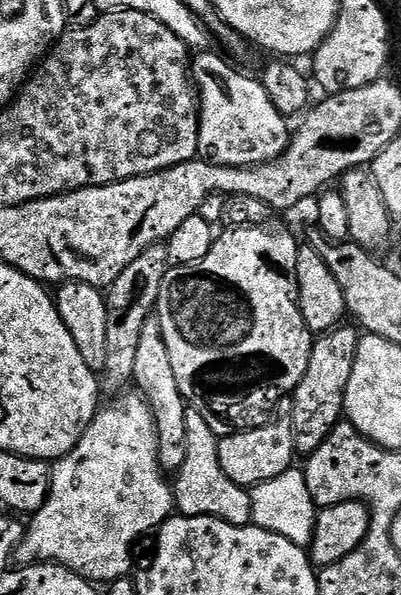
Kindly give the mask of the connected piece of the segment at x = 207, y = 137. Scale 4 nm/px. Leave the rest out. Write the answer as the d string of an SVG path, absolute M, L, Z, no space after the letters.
M197 52L190 61L200 106L199 156L213 165L264 165L278 159L288 150L289 122L270 103L270 95L255 76L239 73L235 64L212 52Z

